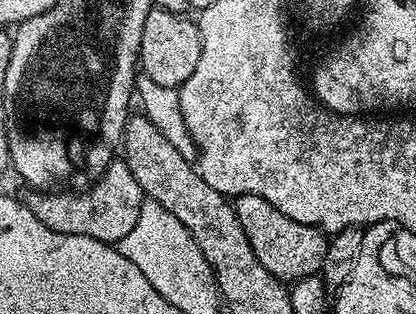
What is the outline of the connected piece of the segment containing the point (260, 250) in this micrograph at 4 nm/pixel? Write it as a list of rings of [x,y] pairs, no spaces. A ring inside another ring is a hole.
[[[243,193],[235,198],[238,221],[249,239],[250,247],[270,274],[283,283],[295,283],[304,277],[315,277],[324,268],[329,238],[312,225],[303,225],[278,211],[266,199]]]

